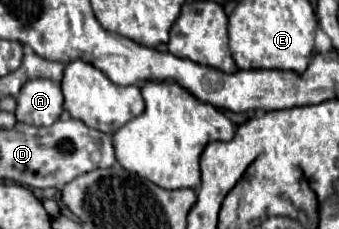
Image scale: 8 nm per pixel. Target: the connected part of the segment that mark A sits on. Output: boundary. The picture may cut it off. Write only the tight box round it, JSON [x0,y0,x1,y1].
[16,80,64,126]

